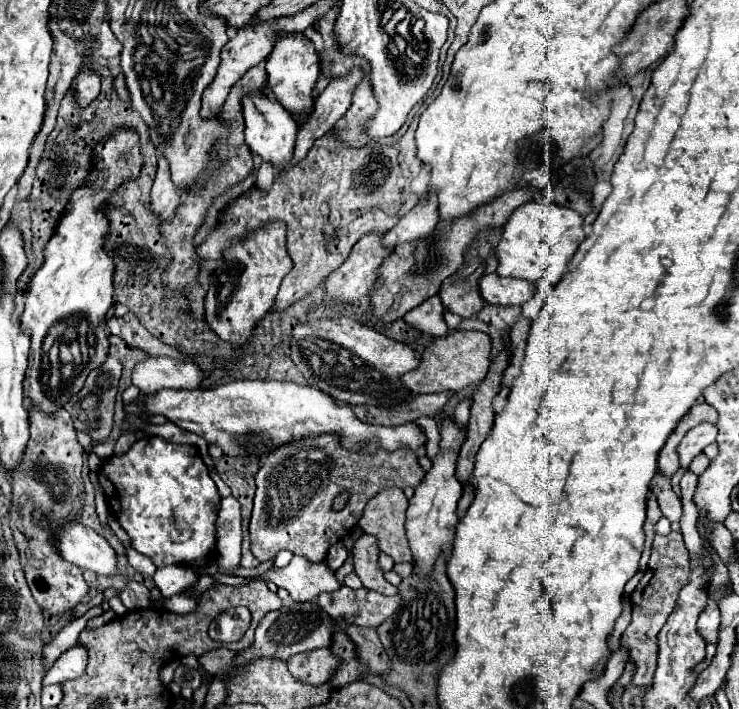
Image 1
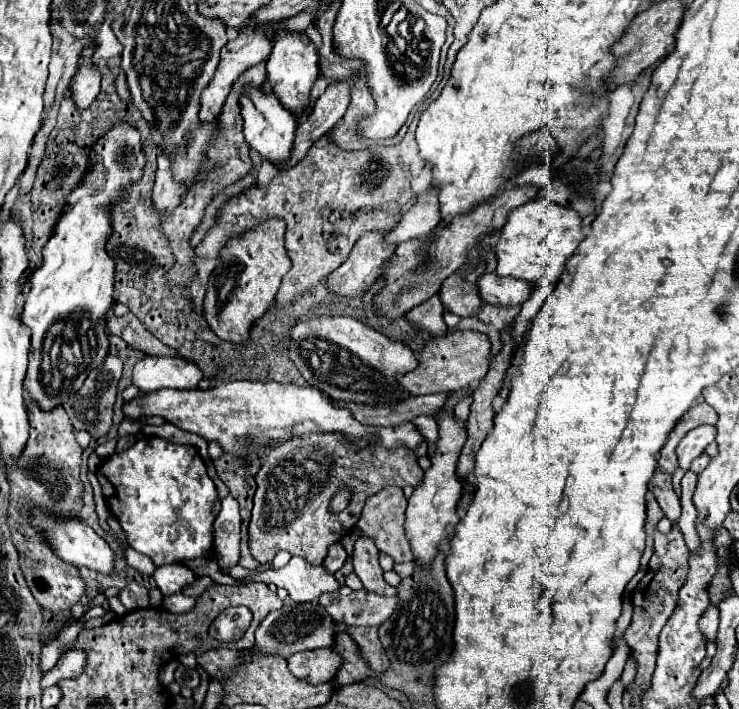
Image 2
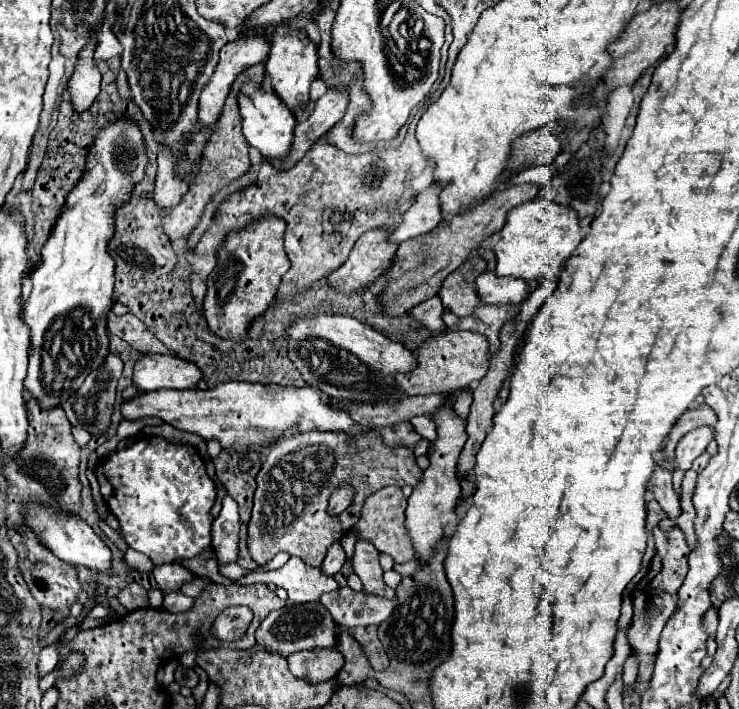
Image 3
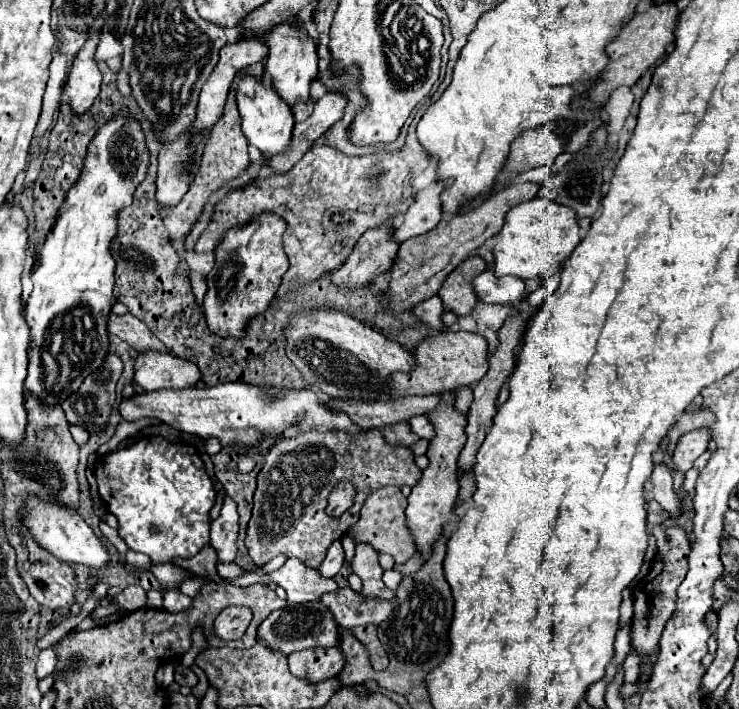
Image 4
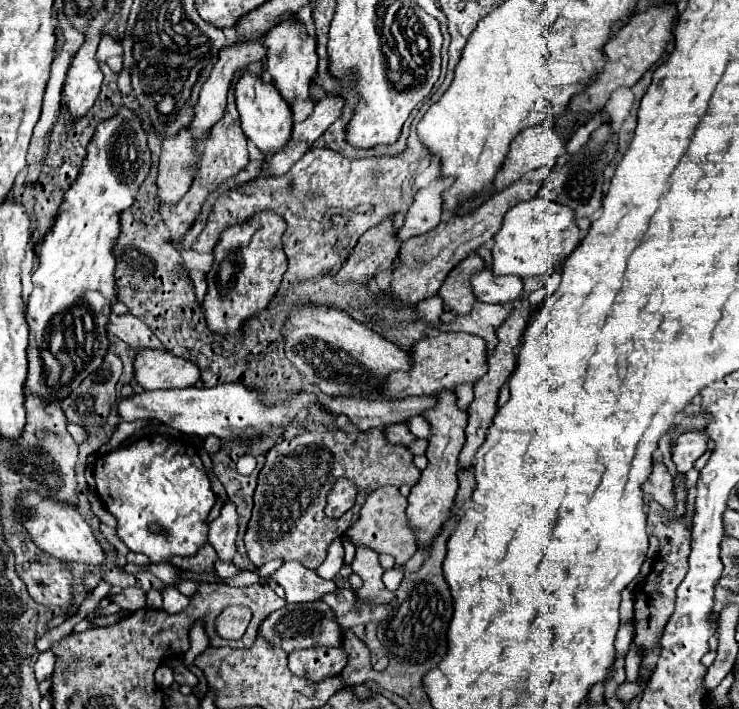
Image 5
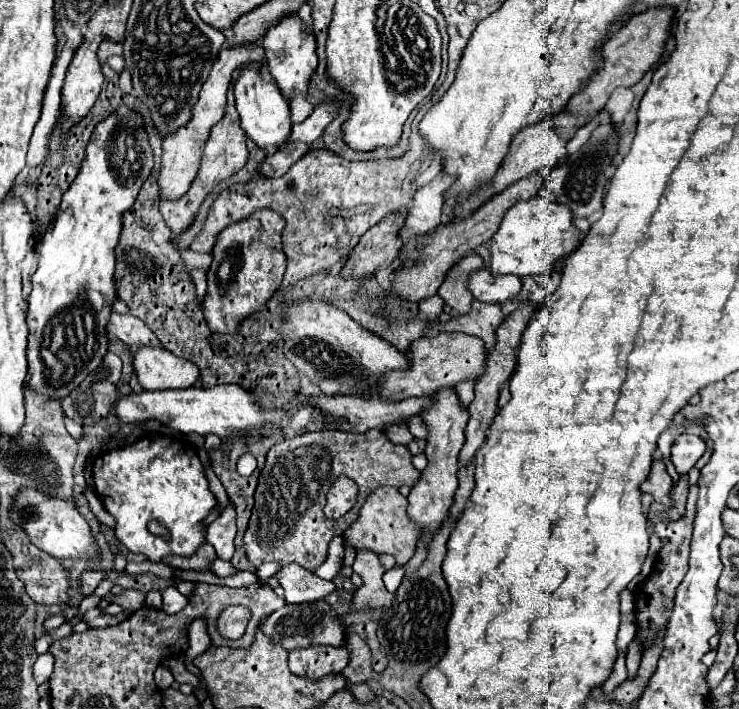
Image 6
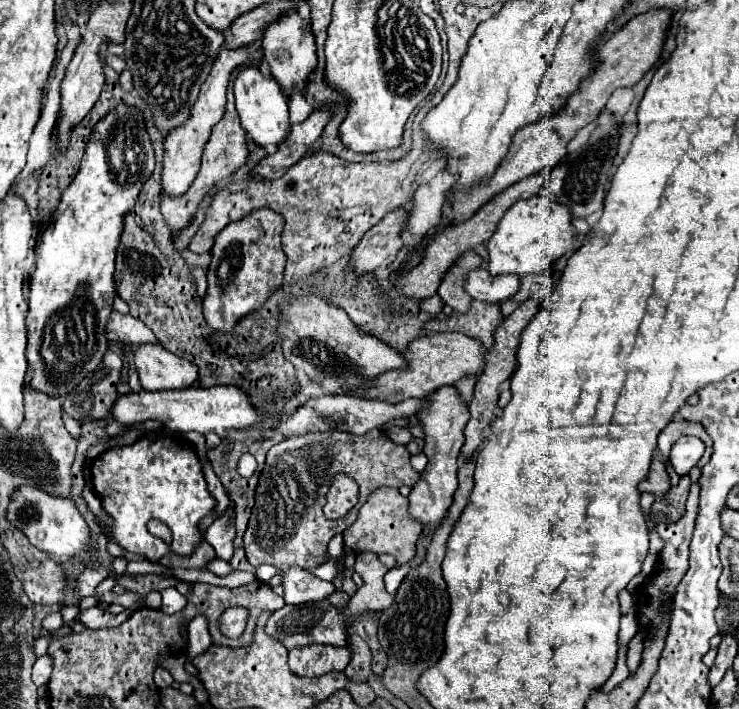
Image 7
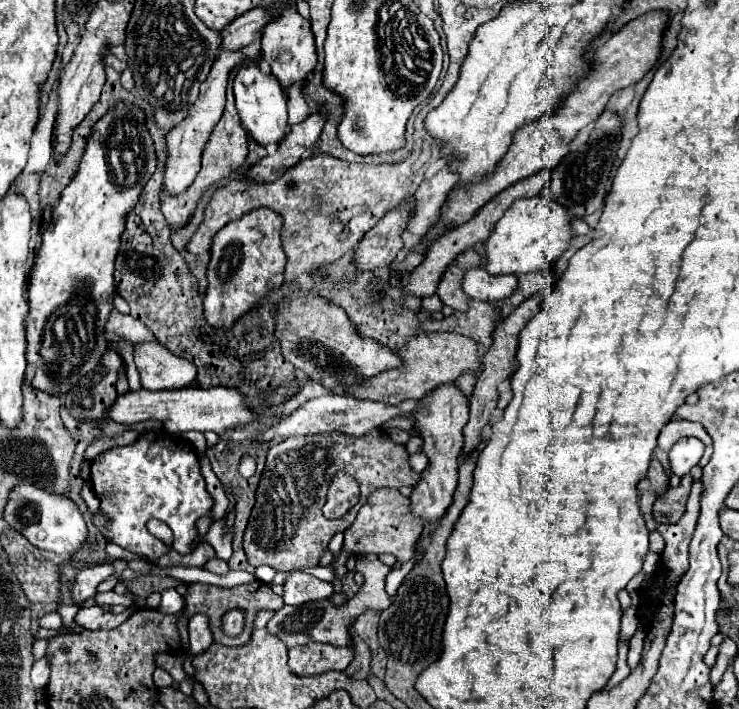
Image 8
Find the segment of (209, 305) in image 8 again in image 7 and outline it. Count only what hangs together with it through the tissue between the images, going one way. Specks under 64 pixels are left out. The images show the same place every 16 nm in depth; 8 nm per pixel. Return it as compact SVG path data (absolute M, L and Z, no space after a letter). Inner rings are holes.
M260 208L216 234L212 262L208 266L208 290L204 296L204 318L210 328L230 332L242 316L260 308L270 292L282 286L287 257L280 242L268 242L280 240L282 228L284 220L276 212Z

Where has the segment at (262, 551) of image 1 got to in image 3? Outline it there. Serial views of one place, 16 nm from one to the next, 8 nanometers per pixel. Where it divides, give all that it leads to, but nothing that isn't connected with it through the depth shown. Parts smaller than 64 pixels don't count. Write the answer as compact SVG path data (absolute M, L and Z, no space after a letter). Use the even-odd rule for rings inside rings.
M306 432L306 434L298 434L292 438L284 438L278 444L274 444L270 448L270 454L266 456L266 462L262 464L256 482L256 494L254 494L254 510L252 510L252 518L248 524L248 538L246 538L246 546L248 552L252 556L252 560L258 566L264 566L266 562L270 562L278 552L286 552L290 556L298 556L302 558L308 566L320 566L326 550L332 542L340 540L360 518L360 510L364 506L364 500L384 488L384 486L416 486L422 478L422 470L416 466L416 456L410 448L388 448L386 444L382 444L380 436L376 436L374 432L368 432L368 436L356 436L356 440L348 440L348 434L344 432ZM340 482L350 482L356 490L354 496L354 504L342 512L342 516L330 516L326 512L328 506L328 498L330 494L336 490L336 486Z

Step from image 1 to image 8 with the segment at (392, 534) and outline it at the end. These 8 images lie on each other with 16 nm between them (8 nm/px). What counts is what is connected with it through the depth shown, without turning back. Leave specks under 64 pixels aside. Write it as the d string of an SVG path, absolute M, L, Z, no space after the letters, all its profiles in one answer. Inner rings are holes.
M380 488L374 491L368 497L367 502L360 508L354 524L346 530L342 552L336 556L336 560L332 564L334 572L336 572L336 578L338 580L346 578L346 574L348 574L346 560L350 556L390 552L390 554L396 556L396 560L400 564L408 562L412 558L414 542L420 538L422 530L424 530L424 522L412 514L410 498L402 496L397 489L393 488Z

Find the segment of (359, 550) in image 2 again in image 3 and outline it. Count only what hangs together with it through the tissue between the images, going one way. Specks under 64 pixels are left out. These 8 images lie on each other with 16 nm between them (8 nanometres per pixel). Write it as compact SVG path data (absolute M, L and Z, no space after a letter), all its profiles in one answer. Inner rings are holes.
M356 542L352 558L353 572L363 584L364 594L374 594L380 598L394 598L396 592L388 588L382 580L382 568L378 564L378 550L370 542Z

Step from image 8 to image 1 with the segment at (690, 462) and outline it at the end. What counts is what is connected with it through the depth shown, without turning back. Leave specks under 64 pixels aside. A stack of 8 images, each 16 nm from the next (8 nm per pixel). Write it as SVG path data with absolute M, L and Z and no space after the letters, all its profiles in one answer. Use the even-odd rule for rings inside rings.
M698 424L696 428L692 428L676 448L678 458L680 458L680 468L688 470L690 462L714 440L716 440L716 426L714 424Z

